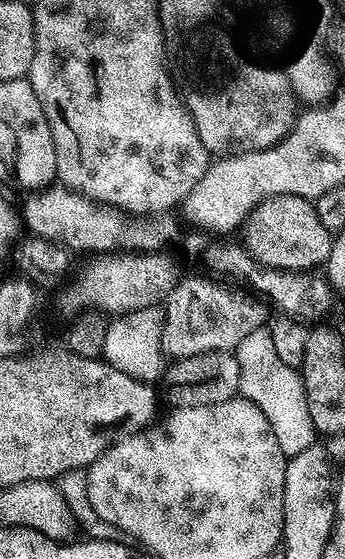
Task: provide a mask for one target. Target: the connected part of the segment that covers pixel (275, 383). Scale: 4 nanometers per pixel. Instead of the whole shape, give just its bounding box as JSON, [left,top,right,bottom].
[234,328,318,458]

